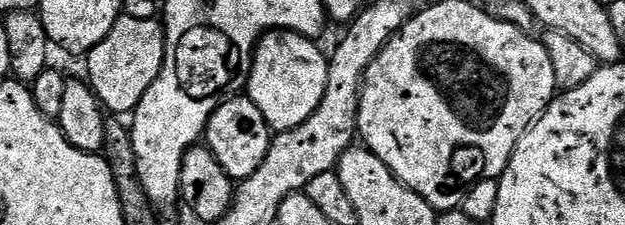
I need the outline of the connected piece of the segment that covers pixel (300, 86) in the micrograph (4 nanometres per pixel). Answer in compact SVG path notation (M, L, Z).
M276 30L266 33L255 45L255 54L251 58L251 74L247 78L246 95L261 110L265 122L276 133L288 132L301 122L305 122L321 106L321 98L325 98L325 82L327 81L328 57L318 48L316 41L310 36L302 36L296 32Z

